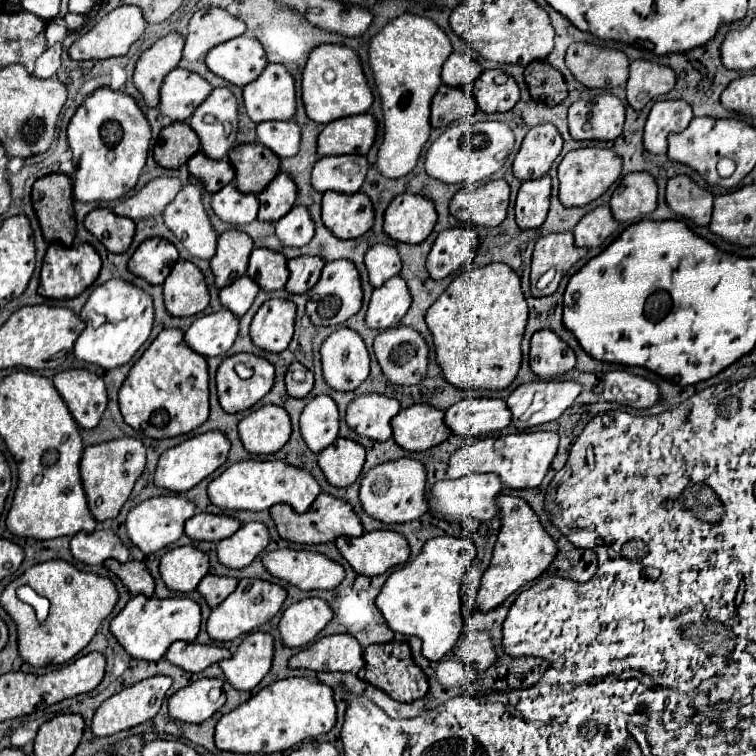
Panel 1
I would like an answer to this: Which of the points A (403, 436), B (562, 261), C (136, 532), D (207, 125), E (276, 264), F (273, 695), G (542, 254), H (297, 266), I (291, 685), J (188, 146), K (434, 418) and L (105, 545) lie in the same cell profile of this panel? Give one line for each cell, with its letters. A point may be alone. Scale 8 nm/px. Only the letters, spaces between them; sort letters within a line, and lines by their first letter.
A K
B G
C
D
E
F I
H
J
L

